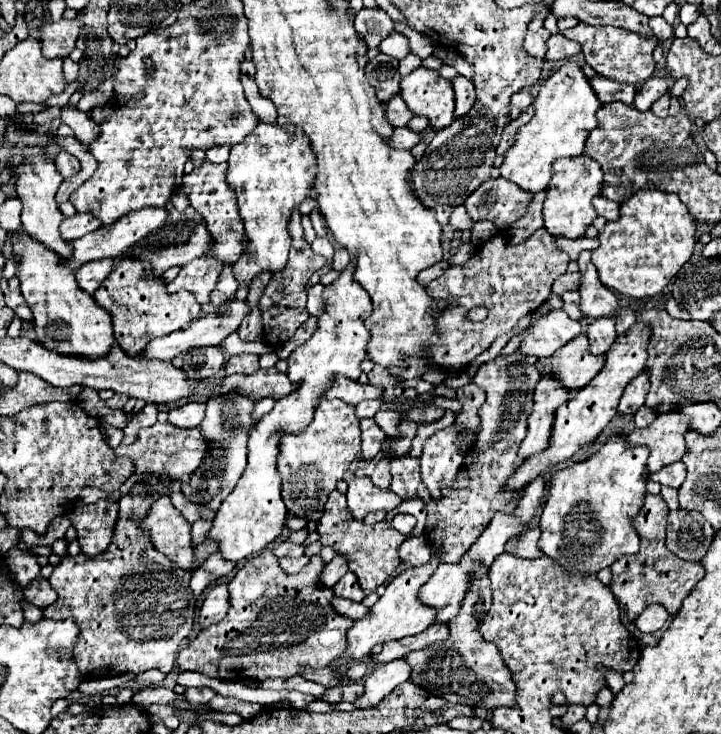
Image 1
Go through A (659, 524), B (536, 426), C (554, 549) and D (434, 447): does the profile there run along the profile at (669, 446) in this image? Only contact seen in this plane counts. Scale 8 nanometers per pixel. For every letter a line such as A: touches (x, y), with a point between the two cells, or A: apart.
A: apart
B: apart
C: touches (640, 445)
D: apart

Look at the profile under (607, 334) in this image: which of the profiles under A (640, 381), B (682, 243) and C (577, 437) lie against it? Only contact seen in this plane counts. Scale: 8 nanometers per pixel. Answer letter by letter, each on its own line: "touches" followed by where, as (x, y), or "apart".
A: apart
B: apart
C: touches (612, 345)

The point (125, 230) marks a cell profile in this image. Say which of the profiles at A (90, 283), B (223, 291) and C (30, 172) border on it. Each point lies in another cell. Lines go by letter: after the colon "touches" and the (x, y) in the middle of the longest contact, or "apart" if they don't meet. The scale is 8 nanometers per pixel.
A: touches (95, 260)
B: apart
C: touches (72, 252)

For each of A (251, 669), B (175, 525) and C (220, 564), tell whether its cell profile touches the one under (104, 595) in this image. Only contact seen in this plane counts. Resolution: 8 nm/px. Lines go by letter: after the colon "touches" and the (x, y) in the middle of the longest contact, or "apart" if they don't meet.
A: touches (179, 650)
B: touches (152, 541)
C: touches (190, 585)

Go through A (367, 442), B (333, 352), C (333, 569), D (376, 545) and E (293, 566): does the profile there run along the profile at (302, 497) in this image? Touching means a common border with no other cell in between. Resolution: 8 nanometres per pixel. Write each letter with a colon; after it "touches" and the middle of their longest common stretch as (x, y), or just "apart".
A: touches (360, 438)
B: touches (278, 454)
C: apart
D: touches (327, 498)
E: apart

